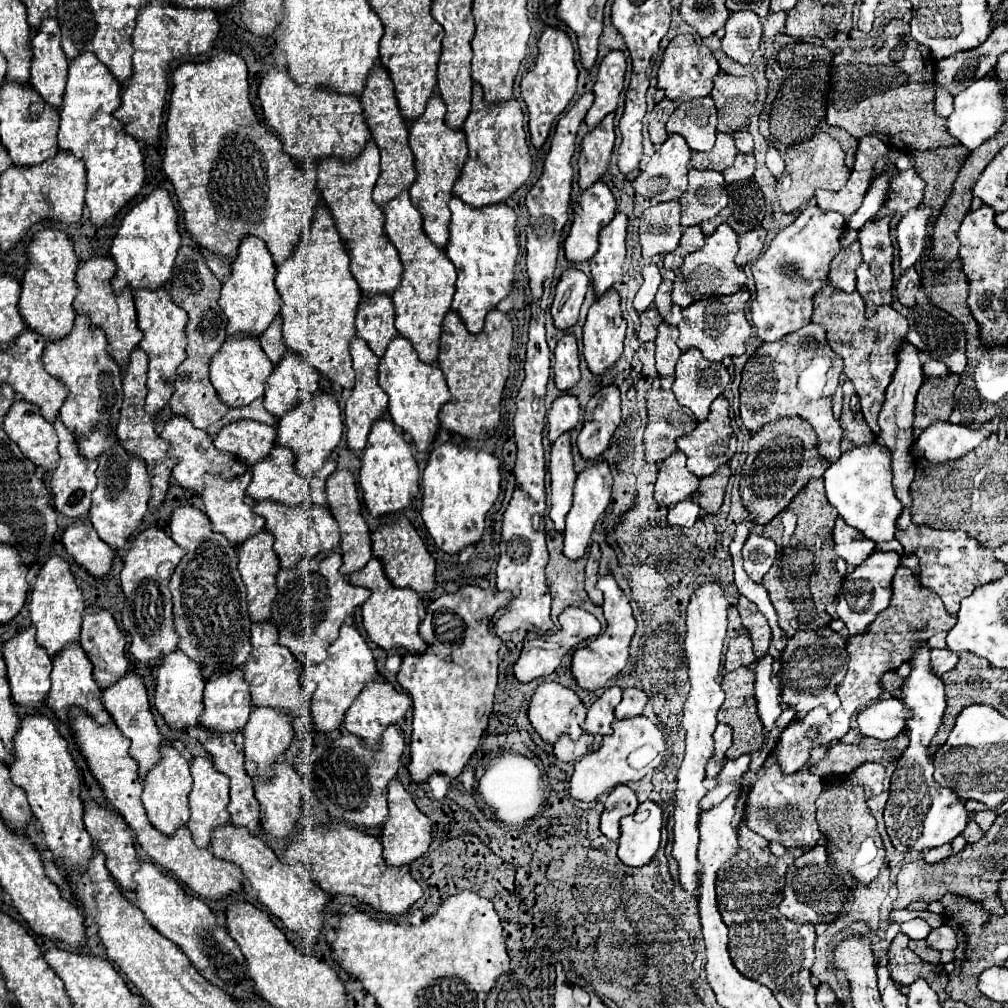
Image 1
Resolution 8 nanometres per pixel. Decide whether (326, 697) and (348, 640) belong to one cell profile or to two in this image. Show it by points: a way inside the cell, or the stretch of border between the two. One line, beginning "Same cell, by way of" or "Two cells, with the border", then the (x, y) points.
Same cell, by way of (350, 655)

